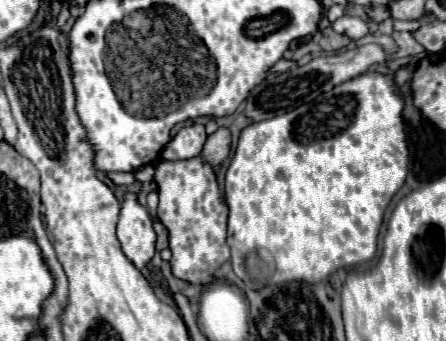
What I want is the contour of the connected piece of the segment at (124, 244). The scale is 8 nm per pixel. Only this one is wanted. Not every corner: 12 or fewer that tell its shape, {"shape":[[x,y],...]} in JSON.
{"shape":[[135,194],[121,204],[117,238],[143,270],[155,256],[155,230]]}

